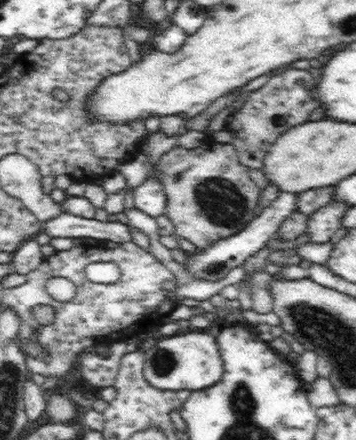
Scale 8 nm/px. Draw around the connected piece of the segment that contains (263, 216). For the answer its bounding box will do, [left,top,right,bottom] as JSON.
[182,192,296,282]

